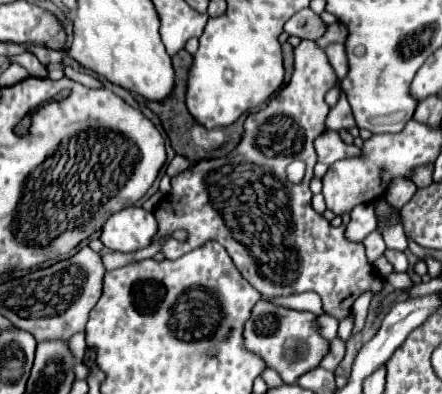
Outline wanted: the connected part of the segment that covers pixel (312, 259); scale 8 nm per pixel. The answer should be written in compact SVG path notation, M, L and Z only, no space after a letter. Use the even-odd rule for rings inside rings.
M301 40L301 44L293 48L293 54L295 70L291 80L263 110L249 114L245 120L243 134L251 134L251 162L243 156L229 154L227 158L201 160L173 176L169 196L163 196L153 212L159 228L151 242L161 244L163 238L161 252L165 258L175 260L207 240L217 240L227 248L241 276L245 276L263 298L313 290L321 296L325 312L343 320L351 312L353 302L365 290L377 294L383 280L369 266L363 244L349 242L343 226L331 228L311 206L313 194L309 182L317 162L313 140L325 132L329 106L323 96L335 86L337 76L323 48L317 48L313 40ZM295 160L307 166L299 184L289 182L285 174L285 168ZM179 228L189 232L185 242L171 238Z

